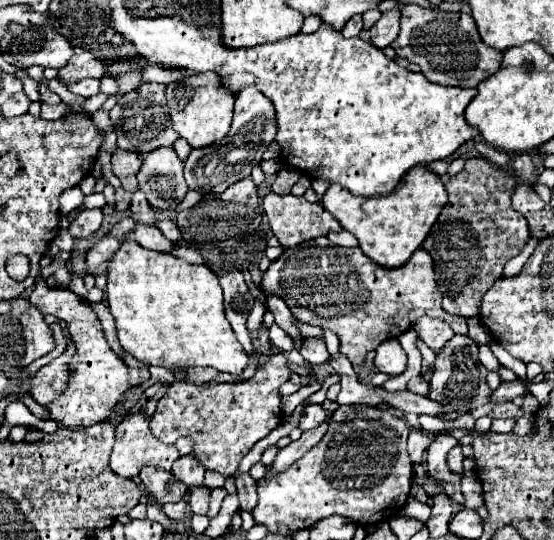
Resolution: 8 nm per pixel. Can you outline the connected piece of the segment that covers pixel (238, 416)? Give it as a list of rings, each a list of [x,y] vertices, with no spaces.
[[[282,354],[268,356],[264,366],[260,366],[250,380],[238,384],[216,384],[202,388],[184,382],[186,372],[174,374],[178,380],[168,386],[168,394],[158,402],[156,414],[150,420],[150,430],[164,444],[174,444],[180,436],[190,438],[194,442],[192,456],[206,470],[232,476],[250,448],[258,440],[266,438],[284,420],[280,410],[280,386],[290,380],[292,372],[286,368],[286,358]]]

